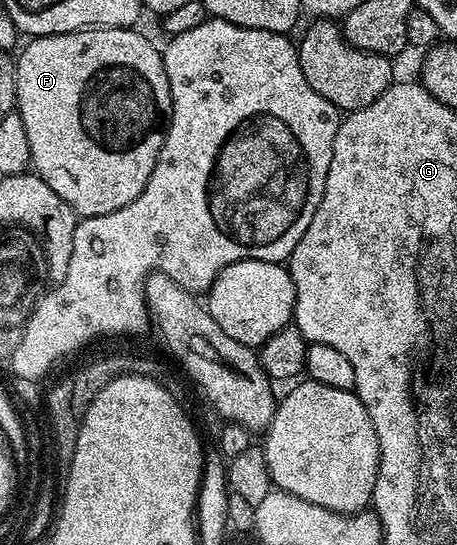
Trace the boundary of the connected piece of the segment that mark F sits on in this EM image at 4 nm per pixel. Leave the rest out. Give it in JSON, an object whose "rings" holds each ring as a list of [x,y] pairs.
{"rings":[[[135,28],[126,29],[80,29],[76,33],[59,33],[49,37],[33,37],[19,50],[16,57],[16,109],[22,123],[26,127],[26,139],[30,139],[32,152],[31,168],[43,179],[81,218],[106,215],[110,211],[118,211],[126,207],[126,203],[134,203],[138,195],[146,187],[150,175],[156,166],[158,155],[162,151],[164,134],[168,132],[168,119],[172,115],[172,100],[170,99],[170,83],[166,79],[164,59],[159,48],[155,49]]]}

